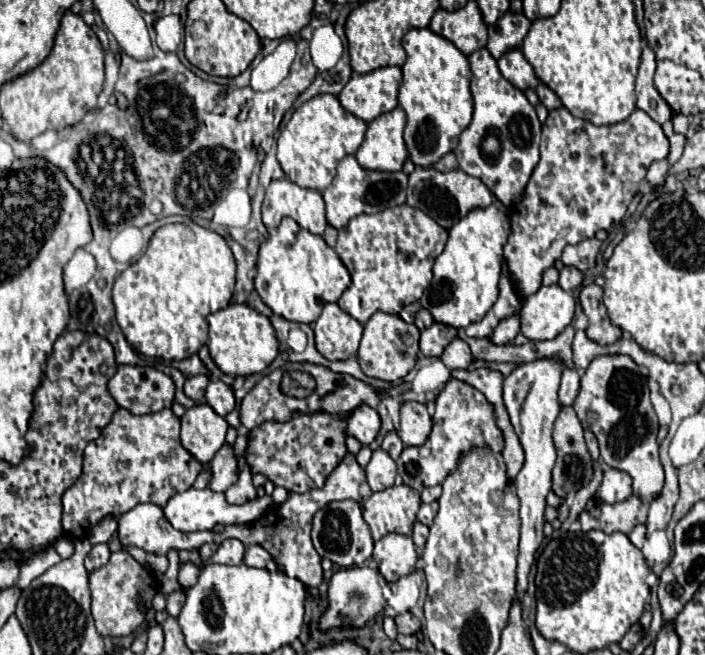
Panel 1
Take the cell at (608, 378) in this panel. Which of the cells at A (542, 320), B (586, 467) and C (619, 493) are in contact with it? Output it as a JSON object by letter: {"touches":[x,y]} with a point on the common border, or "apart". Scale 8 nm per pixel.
{"A":"apart","B":{"touches":[577,416]},"C":{"touches":[622,471]}}

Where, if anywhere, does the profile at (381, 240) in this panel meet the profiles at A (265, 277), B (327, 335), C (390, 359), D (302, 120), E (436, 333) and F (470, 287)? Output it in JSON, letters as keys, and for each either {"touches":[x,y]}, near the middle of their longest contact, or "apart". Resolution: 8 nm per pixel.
{"A":{"touches":[346,269]},"B":{"touches":[349,314]},"C":{"touches":[382,311]},"D":"apart","E":"apart","F":{"touches":[433,265]}}

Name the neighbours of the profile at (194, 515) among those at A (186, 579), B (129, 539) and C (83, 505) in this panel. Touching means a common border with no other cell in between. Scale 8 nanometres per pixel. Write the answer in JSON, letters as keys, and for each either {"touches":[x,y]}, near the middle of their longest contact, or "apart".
{"A":"apart","B":{"touches":[179,529]},"C":{"touches":[177,493]}}

